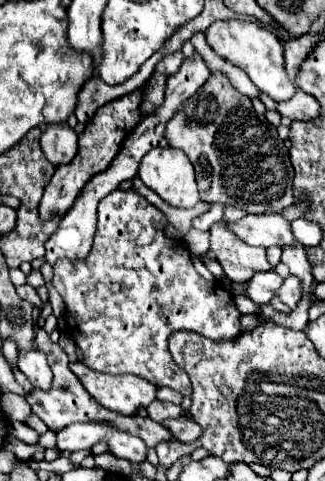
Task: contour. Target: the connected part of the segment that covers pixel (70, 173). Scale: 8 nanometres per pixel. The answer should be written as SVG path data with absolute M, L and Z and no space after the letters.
M140 90L128 94L128 96L122 96L122 98L116 98L108 104L104 104L102 108L96 110L94 118L86 124L86 130L78 136L78 154L76 158L70 162L70 164L62 164L56 168L50 184L46 186L44 190L44 196L40 200L40 218L42 220L50 220L54 216L64 216L76 202L78 194L82 192L82 188L88 184L88 180L98 174L98 172L104 172L110 162L114 160L114 156L118 154L120 150L120 144L122 140L126 138L124 134L124 128L132 130L142 116L136 116L136 108L138 108L138 102L140 102Z

